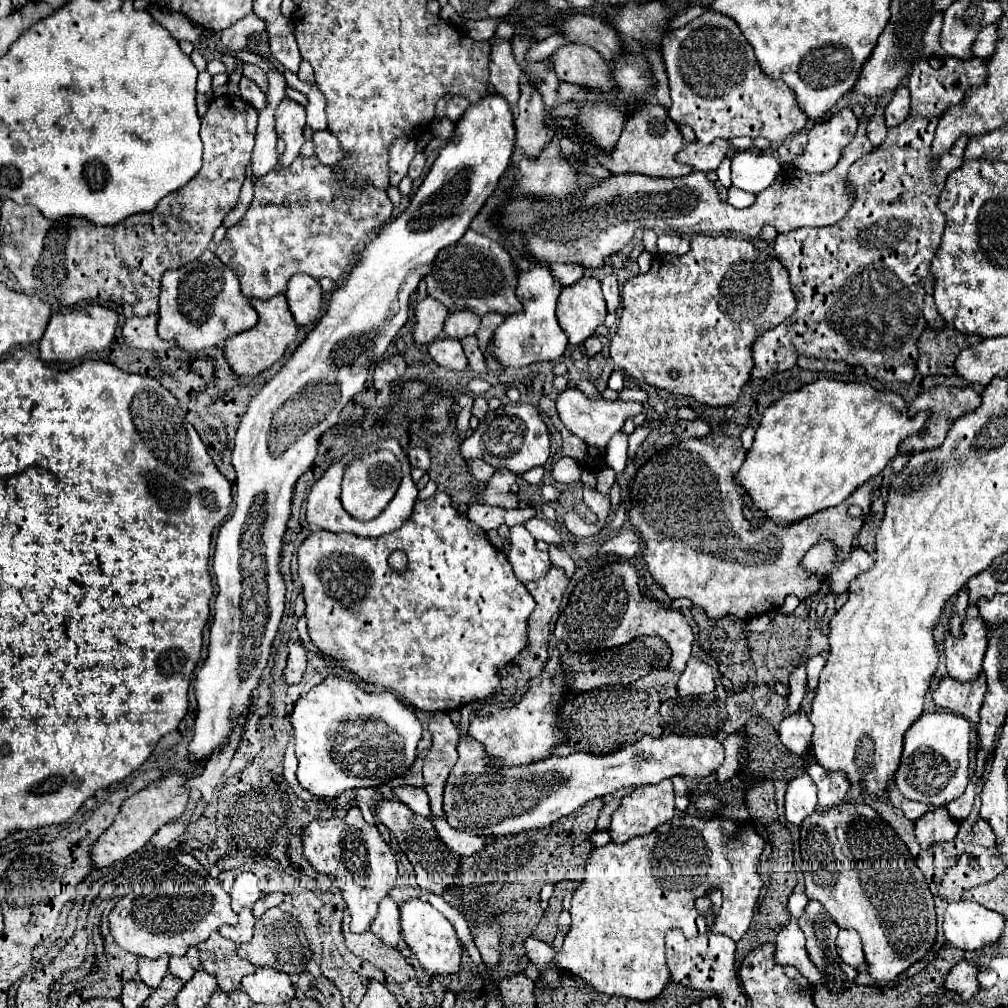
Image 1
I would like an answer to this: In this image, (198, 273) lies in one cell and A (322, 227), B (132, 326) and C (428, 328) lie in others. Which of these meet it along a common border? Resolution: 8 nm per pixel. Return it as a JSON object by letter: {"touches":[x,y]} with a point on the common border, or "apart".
{"A":{"touches":[234,275]},"B":{"touches":[159,335]},"C":"apart"}

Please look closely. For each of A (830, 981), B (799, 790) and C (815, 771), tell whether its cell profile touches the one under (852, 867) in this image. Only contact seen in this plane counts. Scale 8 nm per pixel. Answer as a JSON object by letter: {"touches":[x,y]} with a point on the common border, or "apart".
{"A":{"touches":[826,912]},"B":{"touches":[806,817]},"C":{"touches":[829,809]}}

